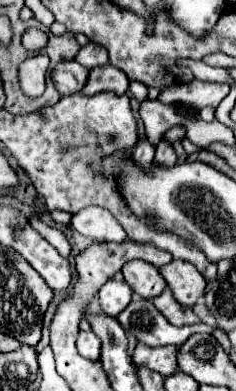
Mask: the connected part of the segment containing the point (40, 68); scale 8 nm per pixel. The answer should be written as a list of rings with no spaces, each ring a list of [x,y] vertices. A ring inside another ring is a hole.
[[[37,53],[35,57],[29,57],[19,65],[19,85],[23,95],[27,97],[43,95],[47,67],[49,67],[49,59],[45,57],[45,53]]]

